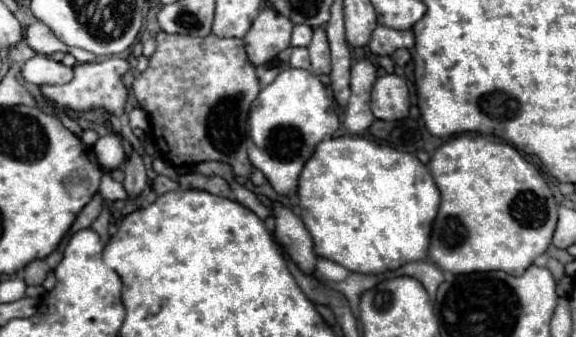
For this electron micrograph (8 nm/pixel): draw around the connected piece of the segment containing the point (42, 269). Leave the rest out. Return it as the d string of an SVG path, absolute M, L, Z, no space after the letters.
M56 249L54 253L50 253L44 259L34 259L32 263L28 263L24 267L24 281L26 285L42 285L44 277L48 275L48 271L52 271L62 259L62 253Z

